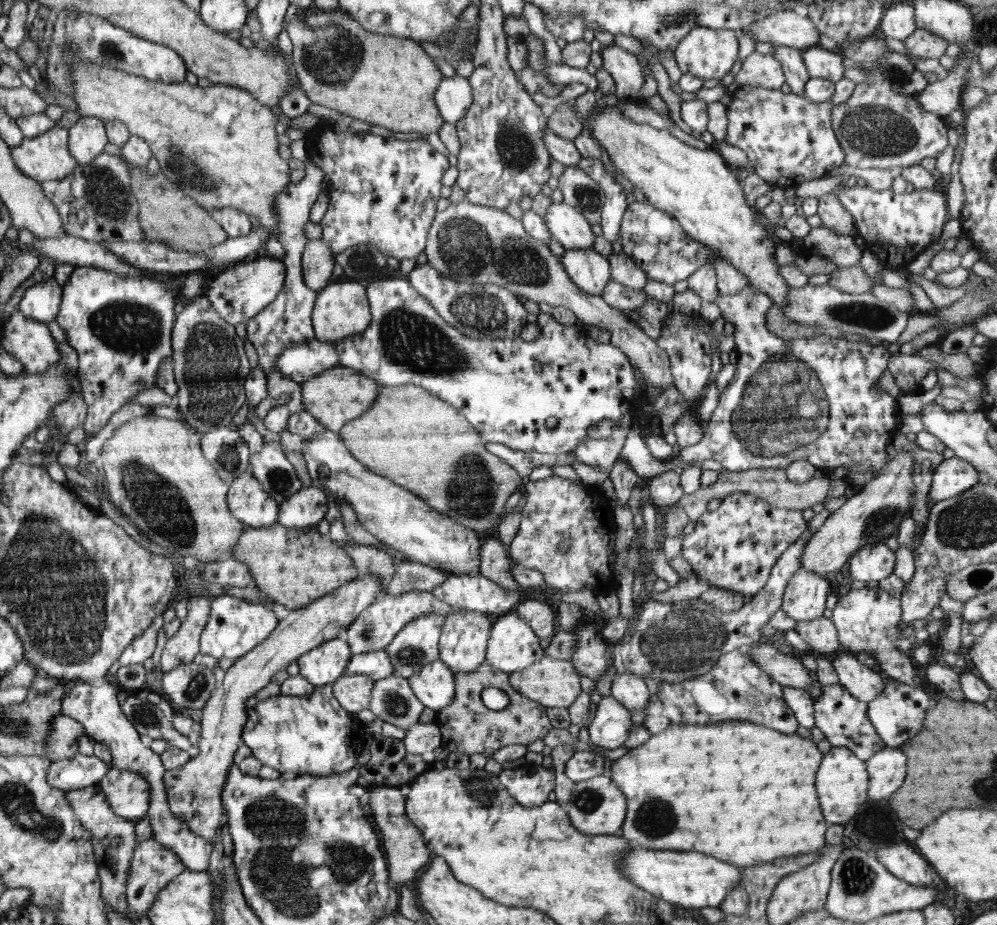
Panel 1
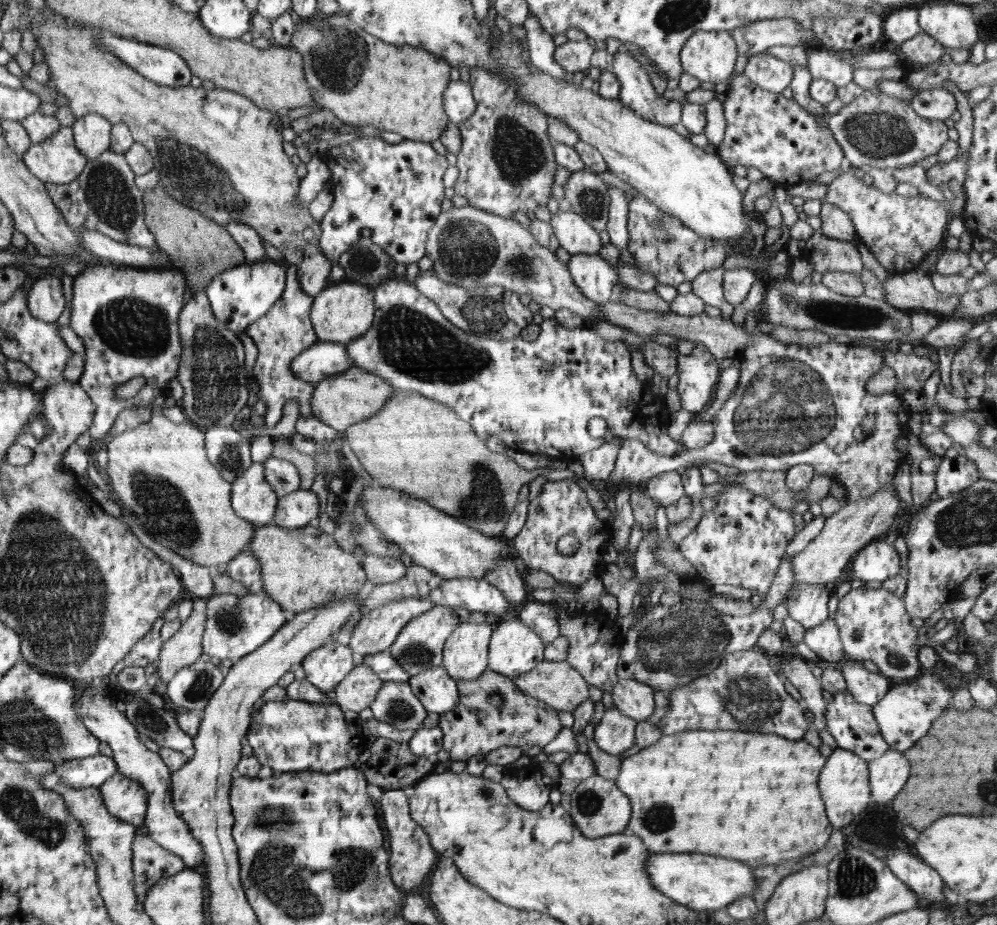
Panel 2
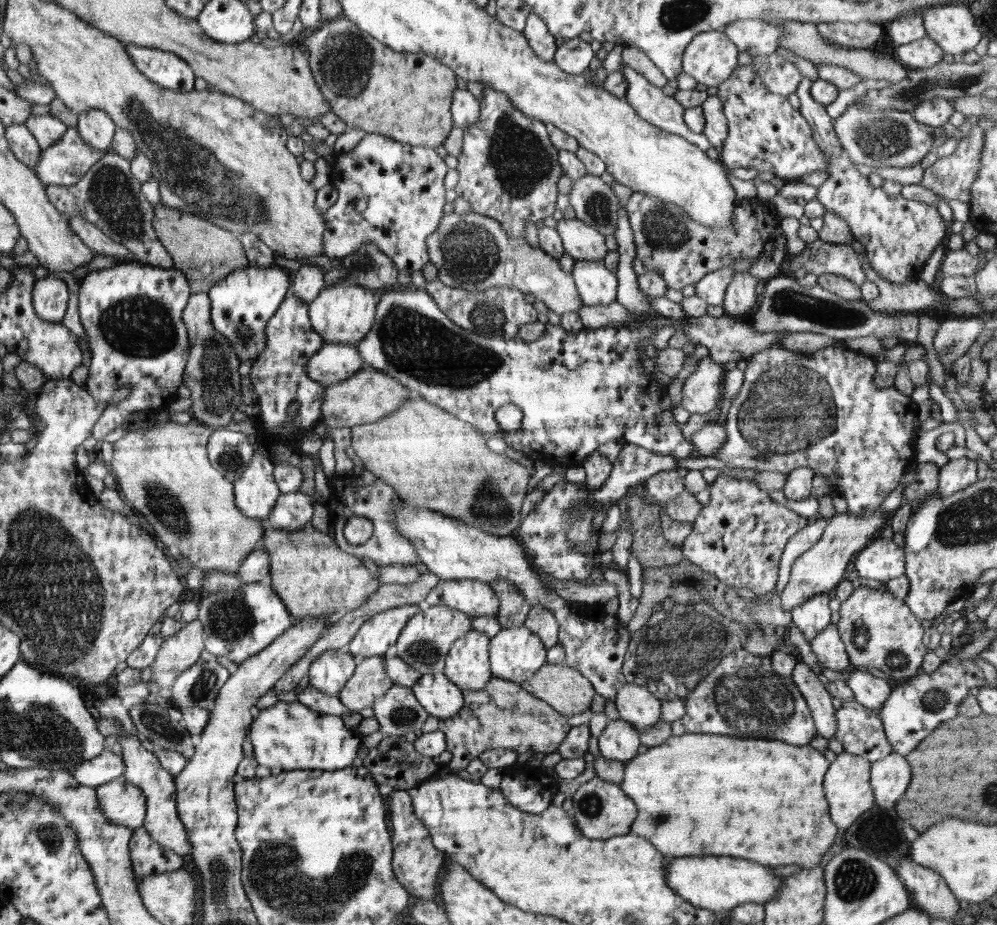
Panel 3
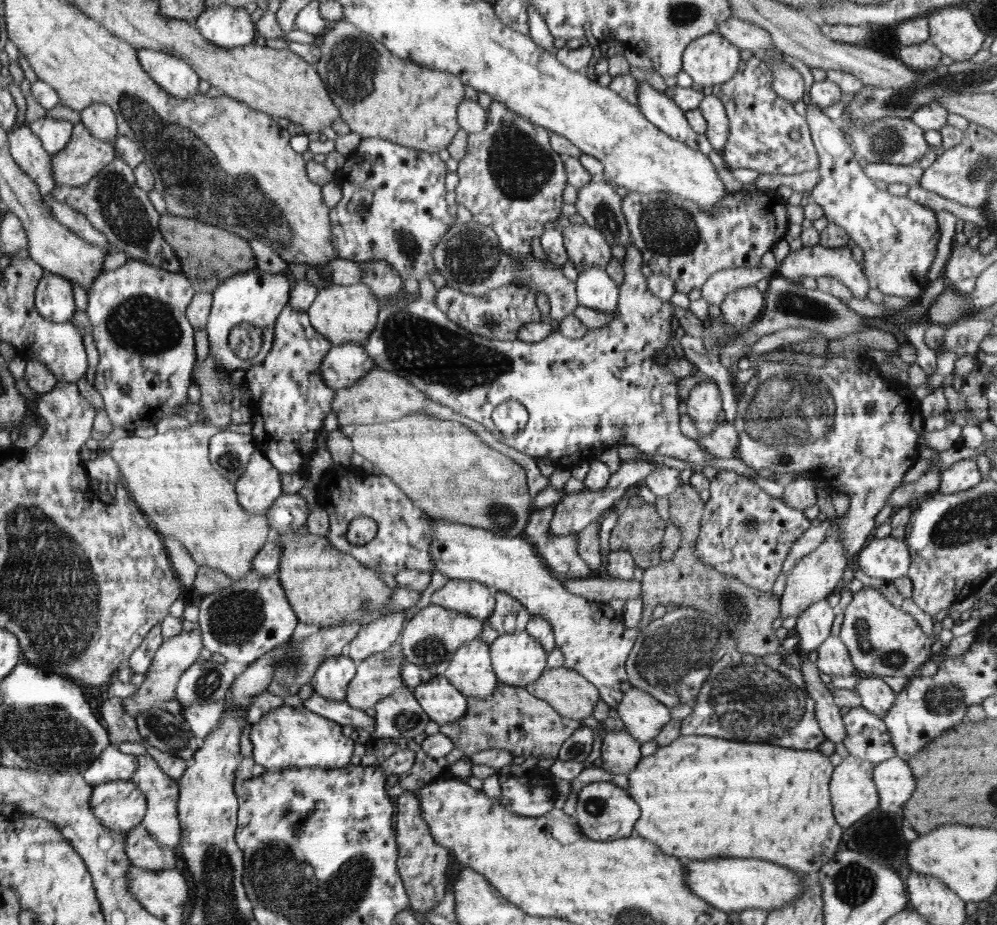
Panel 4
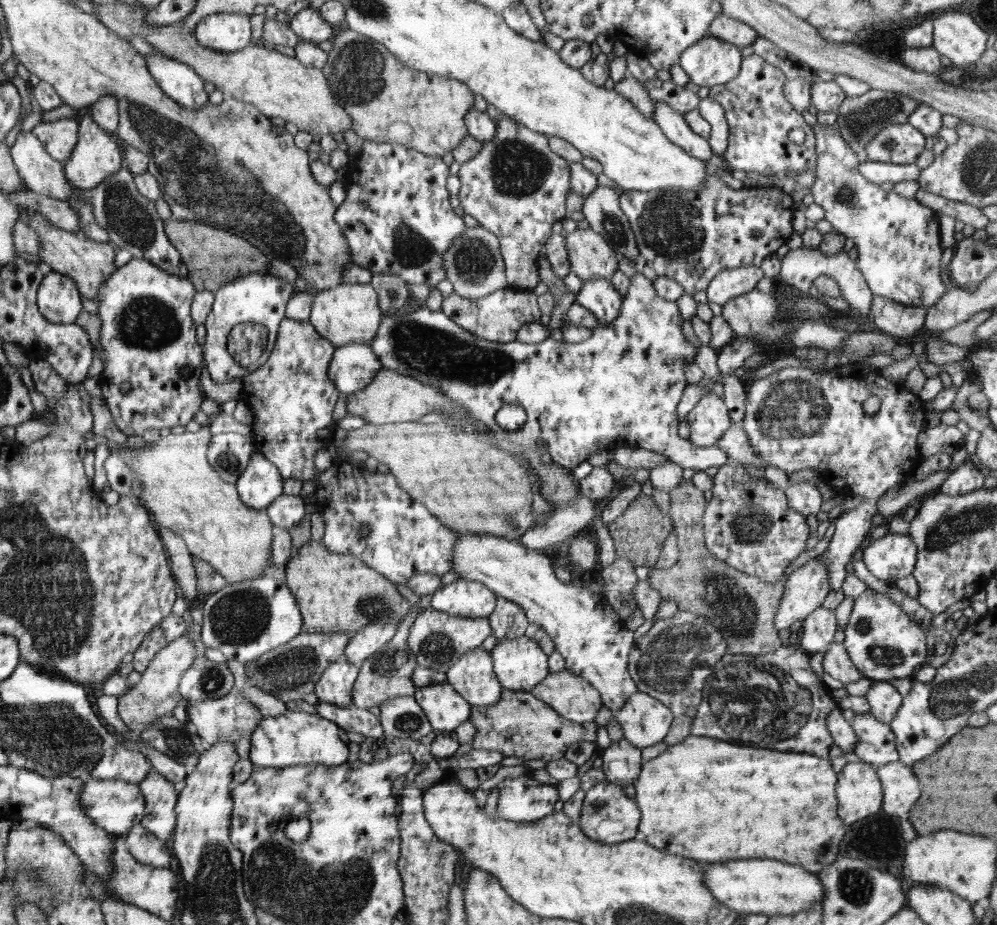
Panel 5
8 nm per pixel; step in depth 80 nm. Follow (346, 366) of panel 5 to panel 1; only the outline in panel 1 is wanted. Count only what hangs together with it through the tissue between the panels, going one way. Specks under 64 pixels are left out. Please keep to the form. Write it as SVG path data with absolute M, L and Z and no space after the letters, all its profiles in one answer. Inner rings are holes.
M318 339L290 347L276 360L276 369L283 376L298 383L303 383L320 372L336 367L340 367L340 361L333 343Z

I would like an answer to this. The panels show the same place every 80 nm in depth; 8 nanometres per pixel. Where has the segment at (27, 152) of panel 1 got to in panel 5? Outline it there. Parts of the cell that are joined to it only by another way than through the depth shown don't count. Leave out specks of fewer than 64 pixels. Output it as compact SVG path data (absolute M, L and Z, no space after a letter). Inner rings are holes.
M83 111L78 121L78 140L70 158L63 162L66 178L75 188L90 190L97 187L106 177L112 176L121 169L124 156L118 147L116 136L104 132L92 120L89 112Z

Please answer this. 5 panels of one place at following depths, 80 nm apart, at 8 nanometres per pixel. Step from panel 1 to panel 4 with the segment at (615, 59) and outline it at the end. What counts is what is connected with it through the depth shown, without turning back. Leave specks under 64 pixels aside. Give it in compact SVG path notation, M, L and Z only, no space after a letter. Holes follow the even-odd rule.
M644 81L638 82L638 108L640 112L653 122L662 132L676 140L687 144L702 154L708 155L713 150L705 134L694 132L688 124L685 112L668 96L660 94L658 90Z

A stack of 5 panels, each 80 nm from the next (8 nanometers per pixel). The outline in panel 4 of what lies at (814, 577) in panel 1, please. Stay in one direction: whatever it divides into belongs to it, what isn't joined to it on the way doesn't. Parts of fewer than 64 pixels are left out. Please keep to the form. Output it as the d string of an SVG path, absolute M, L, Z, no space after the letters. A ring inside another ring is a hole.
M826 599L811 604L797 616L794 633L799 636L800 648L810 652L825 641L830 634L836 614Z

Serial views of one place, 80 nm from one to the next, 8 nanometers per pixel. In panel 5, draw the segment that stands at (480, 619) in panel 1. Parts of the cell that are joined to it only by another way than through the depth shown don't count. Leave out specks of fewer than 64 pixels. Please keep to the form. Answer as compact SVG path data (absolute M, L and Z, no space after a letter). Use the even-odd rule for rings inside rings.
M484 647L473 648L445 672L446 680L471 706L496 704L503 686L493 669L491 654Z

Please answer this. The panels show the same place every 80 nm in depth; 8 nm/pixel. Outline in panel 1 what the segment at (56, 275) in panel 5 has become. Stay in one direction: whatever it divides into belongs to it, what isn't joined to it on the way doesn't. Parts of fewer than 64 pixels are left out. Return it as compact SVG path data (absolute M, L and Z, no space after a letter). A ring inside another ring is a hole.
M50 278L28 288L18 308L24 317L47 324L57 319L63 296L64 289L55 278Z

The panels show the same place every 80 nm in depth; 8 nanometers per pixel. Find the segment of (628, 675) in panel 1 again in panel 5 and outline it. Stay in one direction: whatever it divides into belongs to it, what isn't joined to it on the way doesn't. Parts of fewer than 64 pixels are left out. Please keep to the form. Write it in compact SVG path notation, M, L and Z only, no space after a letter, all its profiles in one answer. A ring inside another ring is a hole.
M635 692L614 713L623 728L623 738L643 749L663 741L676 715L645 692Z

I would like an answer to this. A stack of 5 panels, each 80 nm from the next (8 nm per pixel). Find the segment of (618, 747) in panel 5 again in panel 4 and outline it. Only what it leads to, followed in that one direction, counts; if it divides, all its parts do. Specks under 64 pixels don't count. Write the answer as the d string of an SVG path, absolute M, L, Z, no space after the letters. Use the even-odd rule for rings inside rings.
M625 728L620 731L605 731L601 758L603 769L608 773L628 776L637 767L641 744Z

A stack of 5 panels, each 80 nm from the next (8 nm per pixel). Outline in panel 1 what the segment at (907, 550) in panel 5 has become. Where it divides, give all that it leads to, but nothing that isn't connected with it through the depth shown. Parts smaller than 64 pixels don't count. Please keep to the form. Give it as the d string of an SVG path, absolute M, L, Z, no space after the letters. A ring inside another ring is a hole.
M886 544L866 545L849 556L850 582L867 582L870 586L894 572L895 552Z

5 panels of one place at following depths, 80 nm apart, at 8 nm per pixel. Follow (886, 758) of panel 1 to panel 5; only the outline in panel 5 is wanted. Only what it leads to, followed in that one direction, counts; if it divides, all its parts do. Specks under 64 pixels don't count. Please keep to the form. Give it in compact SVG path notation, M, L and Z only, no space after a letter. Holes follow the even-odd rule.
M900 760L887 762L876 768L876 772L884 791L882 810L895 817L907 818L922 792L914 772Z

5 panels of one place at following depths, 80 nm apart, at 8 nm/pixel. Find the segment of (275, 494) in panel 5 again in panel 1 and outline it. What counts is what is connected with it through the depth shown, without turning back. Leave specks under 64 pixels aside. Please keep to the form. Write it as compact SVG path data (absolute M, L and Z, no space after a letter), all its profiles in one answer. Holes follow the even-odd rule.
M251 471L229 483L228 503L230 512L246 527L266 528L279 519L280 505Z

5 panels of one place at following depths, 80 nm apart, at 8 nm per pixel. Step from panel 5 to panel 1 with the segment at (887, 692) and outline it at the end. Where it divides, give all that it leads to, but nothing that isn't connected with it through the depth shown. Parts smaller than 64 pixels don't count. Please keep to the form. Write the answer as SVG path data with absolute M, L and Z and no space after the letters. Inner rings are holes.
M841 649L830 657L839 684L859 701L869 703L884 688L884 680L877 668L870 668L858 661L856 655Z

